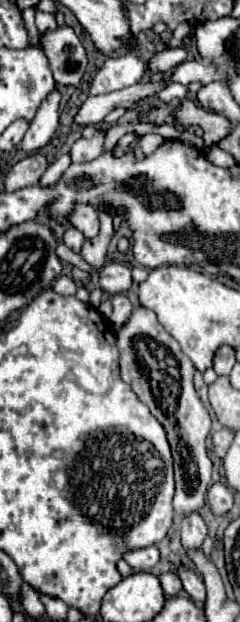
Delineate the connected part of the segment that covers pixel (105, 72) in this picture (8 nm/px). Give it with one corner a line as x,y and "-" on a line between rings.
127,53
119,59
107,59
95,79
91,81
91,95
103,95
111,93
129,85
135,85
145,75
145,63
135,55

